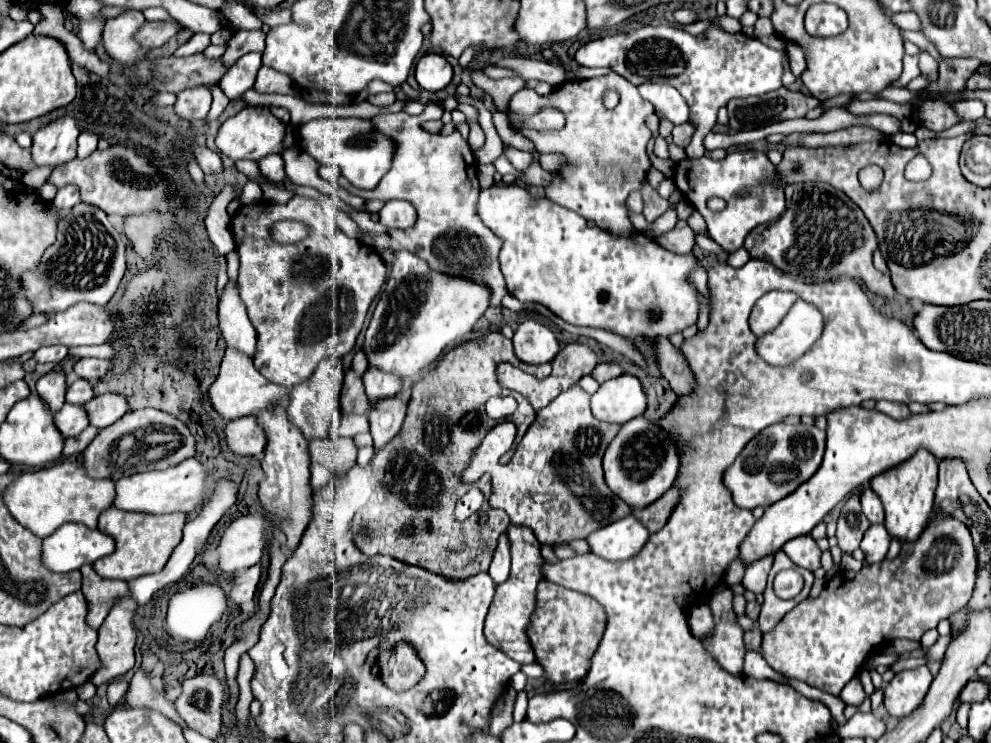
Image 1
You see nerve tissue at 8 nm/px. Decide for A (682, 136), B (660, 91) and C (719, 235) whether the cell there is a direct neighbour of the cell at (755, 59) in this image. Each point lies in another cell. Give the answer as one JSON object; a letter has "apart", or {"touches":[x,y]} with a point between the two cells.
{"A":{"touches":[693,133]},"B":{"touches":[672,87]},"C":{"touches":[695,157]}}

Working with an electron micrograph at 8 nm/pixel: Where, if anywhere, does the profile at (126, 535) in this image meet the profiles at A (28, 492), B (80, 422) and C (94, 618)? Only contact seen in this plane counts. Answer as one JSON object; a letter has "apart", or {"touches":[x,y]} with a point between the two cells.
{"A":{"touches":[101,513]},"B":"apart","C":{"touches":[105,577]}}

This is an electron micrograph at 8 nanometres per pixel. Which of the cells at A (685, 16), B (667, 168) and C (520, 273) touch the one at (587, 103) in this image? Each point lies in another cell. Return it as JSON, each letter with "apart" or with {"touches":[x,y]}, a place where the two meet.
{"A":"apart","B":{"touches":[646,152]},"C":{"touches":[564,206]}}

